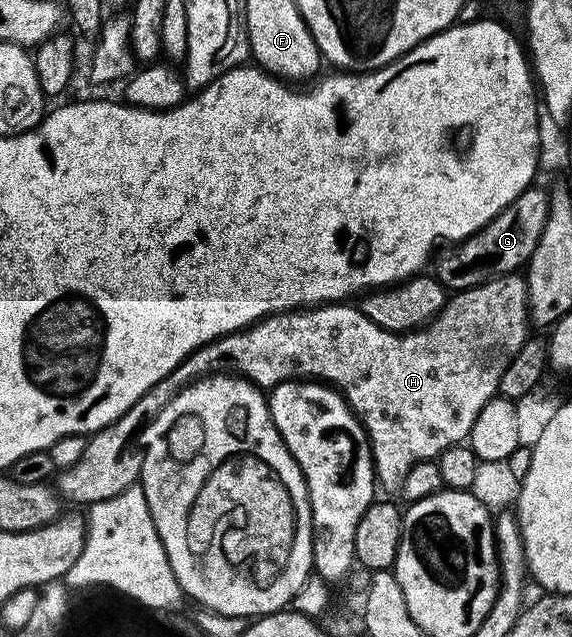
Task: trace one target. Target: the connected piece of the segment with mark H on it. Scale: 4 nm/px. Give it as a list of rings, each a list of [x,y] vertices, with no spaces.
[[[514,272],[505,274],[501,278],[492,278],[490,282],[479,284],[475,288],[467,288],[466,290],[458,290],[446,301],[445,306],[431,321],[420,326],[417,330],[408,330],[406,334],[396,334],[387,328],[379,328],[379,324],[375,324],[361,311],[356,305],[346,304],[345,302],[330,302],[320,306],[311,306],[299,310],[284,310],[281,314],[268,314],[265,318],[261,318],[258,322],[251,326],[245,327],[243,330],[236,330],[230,334],[225,334],[221,338],[217,338],[213,342],[207,343],[206,346],[201,346],[194,354],[189,355],[176,366],[174,370],[167,376],[163,376],[163,380],[159,380],[159,384],[155,384],[143,396],[139,396],[139,400],[135,400],[135,404],[131,404],[131,408],[127,408],[127,412],[123,412],[123,416],[119,416],[119,420],[115,420],[111,425],[104,426],[103,429],[97,431],[88,439],[86,450],[75,464],[70,467],[62,469],[57,475],[57,482],[55,481],[55,489],[62,499],[68,503],[78,502],[82,508],[88,508],[93,503],[101,500],[108,500],[113,496],[117,496],[127,488],[131,488],[139,482],[141,477],[141,465],[143,464],[143,456],[145,455],[142,438],[143,431],[146,430],[155,420],[155,416],[159,416],[159,412],[166,406],[173,397],[181,391],[185,386],[190,386],[191,383],[197,381],[198,378],[207,378],[210,374],[232,374],[239,378],[245,378],[248,382],[252,382],[254,386],[260,388],[262,391],[268,392],[274,386],[283,384],[284,382],[291,382],[294,380],[320,380],[333,387],[334,390],[340,390],[345,401],[349,403],[349,407],[353,409],[354,414],[361,422],[362,428],[365,429],[365,434],[369,437],[369,451],[373,453],[373,468],[375,471],[375,482],[378,487],[381,486],[385,490],[393,490],[393,492],[400,491],[401,485],[404,483],[404,478],[407,476],[409,470],[417,462],[427,461],[429,459],[436,460],[441,457],[441,453],[448,448],[448,446],[462,445],[468,439],[471,428],[475,424],[475,420],[479,416],[479,412],[483,408],[483,404],[487,404],[494,398],[500,388],[500,377],[503,372],[507,370],[507,366],[511,364],[512,358],[516,353],[523,348],[526,342],[527,335],[531,329],[529,297],[527,296],[527,288],[525,287],[524,277],[520,273]]]

